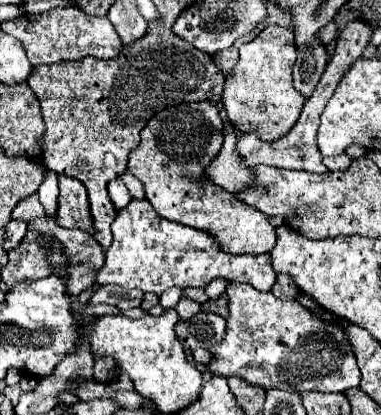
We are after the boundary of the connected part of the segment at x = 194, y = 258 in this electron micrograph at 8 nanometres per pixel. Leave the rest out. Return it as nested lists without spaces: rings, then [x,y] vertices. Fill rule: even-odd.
[[[131,199],[125,209],[117,211],[117,217],[111,227],[113,227],[113,243],[107,249],[105,265],[101,267],[101,271],[97,275],[99,285],[113,283],[113,285],[119,285],[125,289],[135,287],[135,289],[141,289],[143,293],[151,291],[151,293],[161,295],[169,287],[205,287],[217,277],[223,277],[227,281],[249,283],[261,291],[269,291],[275,283],[275,271],[273,271],[269,255],[265,255],[265,253],[261,253],[261,255],[225,253],[221,249],[221,245],[217,245],[217,241],[213,237],[209,237],[207,233],[193,229],[193,227],[183,227],[179,223],[171,223],[171,221],[159,217],[147,199],[143,199],[143,201]]]

